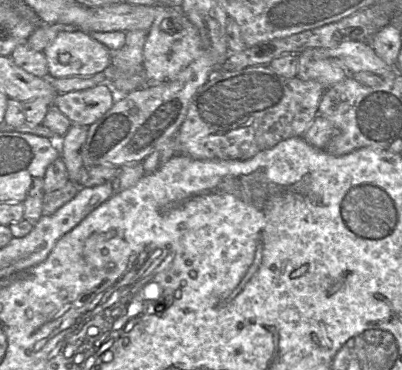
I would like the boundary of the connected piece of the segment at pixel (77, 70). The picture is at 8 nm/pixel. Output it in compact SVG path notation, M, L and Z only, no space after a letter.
M61 28L43 54L48 75L63 78L103 72L110 67L113 53L83 30Z

